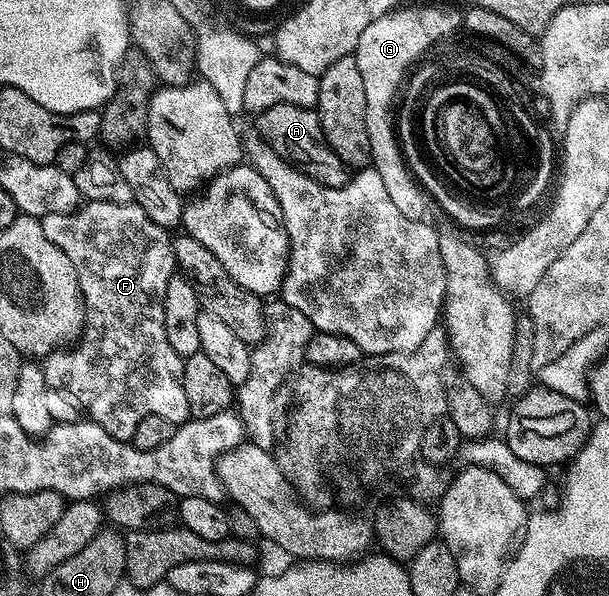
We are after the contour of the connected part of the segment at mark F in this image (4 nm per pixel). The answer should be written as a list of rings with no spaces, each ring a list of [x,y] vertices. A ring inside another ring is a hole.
[[[83,202],[68,213],[41,216],[44,237],[64,253],[78,274],[84,308],[84,326],[78,344],[62,345],[45,356],[41,364],[46,385],[55,396],[79,407],[91,423],[99,423],[112,437],[133,440],[137,426],[146,417],[181,425],[187,422],[190,410],[182,384],[183,356],[172,349],[164,330],[164,293],[168,281],[176,274],[174,240],[165,227],[156,225],[137,203]]]

